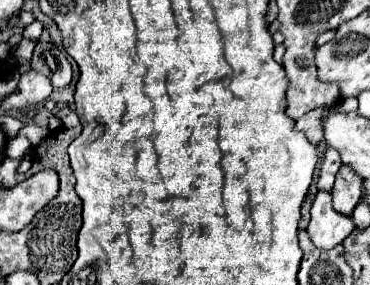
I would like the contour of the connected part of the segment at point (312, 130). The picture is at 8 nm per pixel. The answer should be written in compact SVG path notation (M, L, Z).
M319 108L319 110L313 110L309 114L305 114L303 118L297 120L297 128L303 130L309 138L309 142L313 144L319 144L323 140L323 130L321 130L321 116L325 116L329 112L329 108Z

